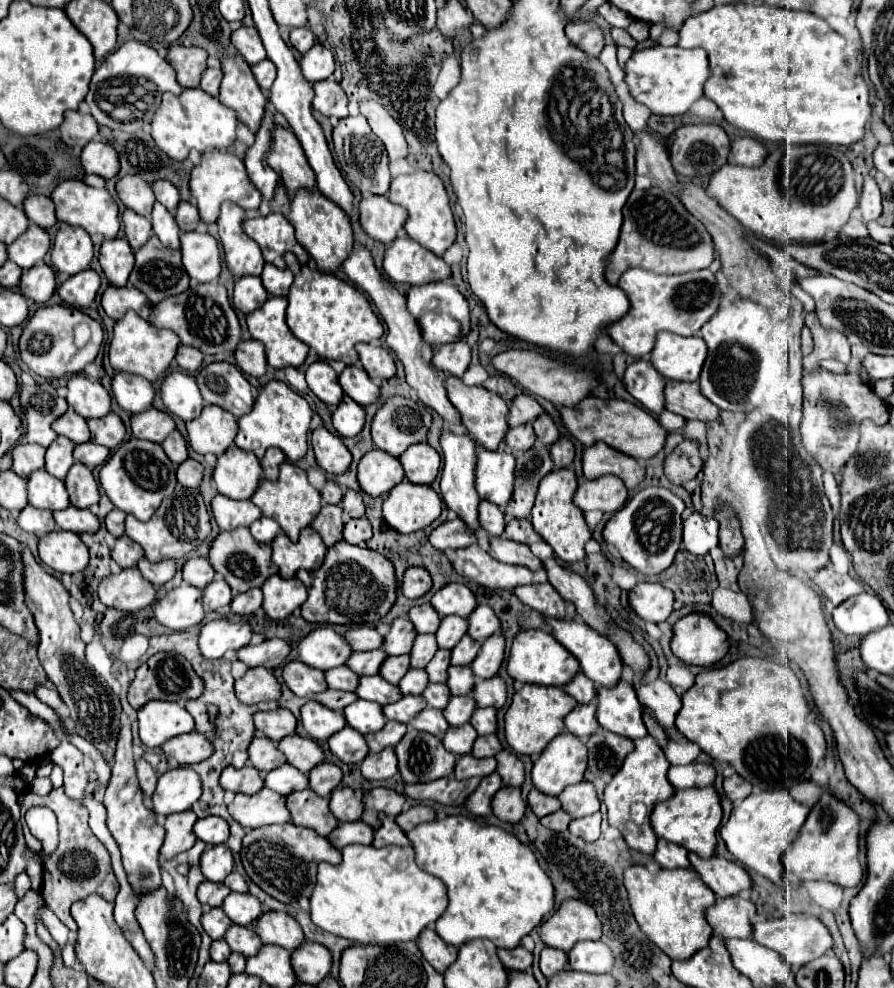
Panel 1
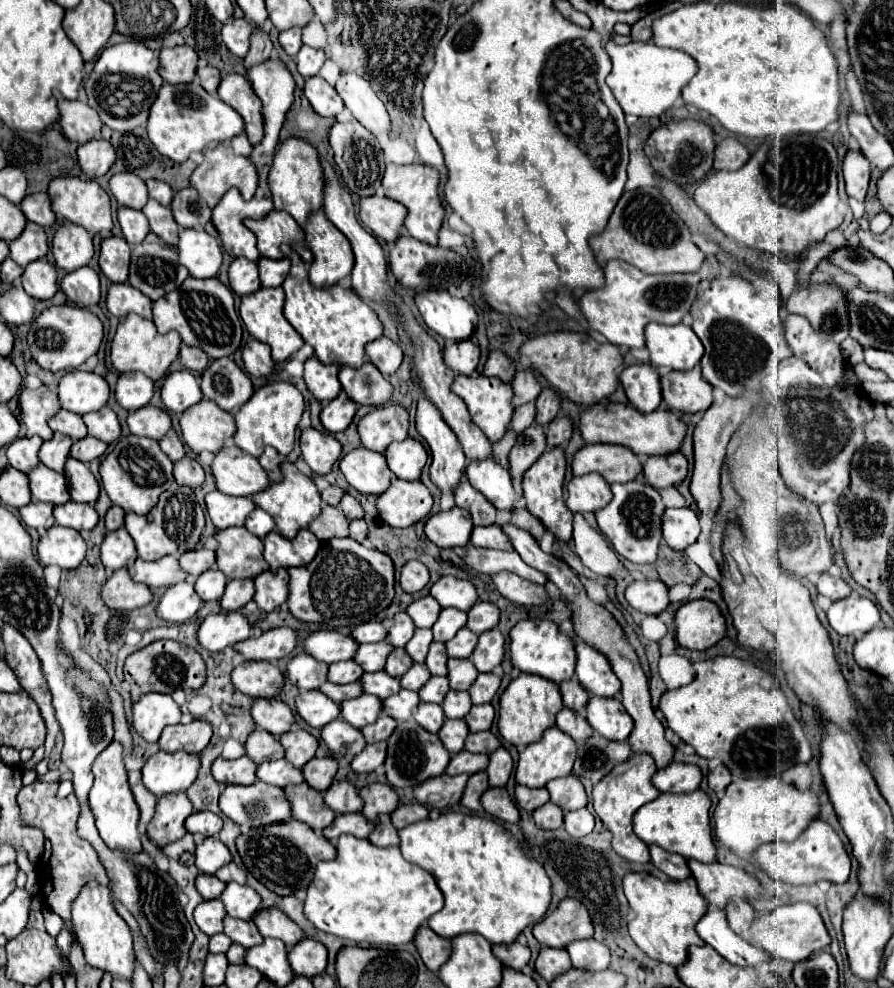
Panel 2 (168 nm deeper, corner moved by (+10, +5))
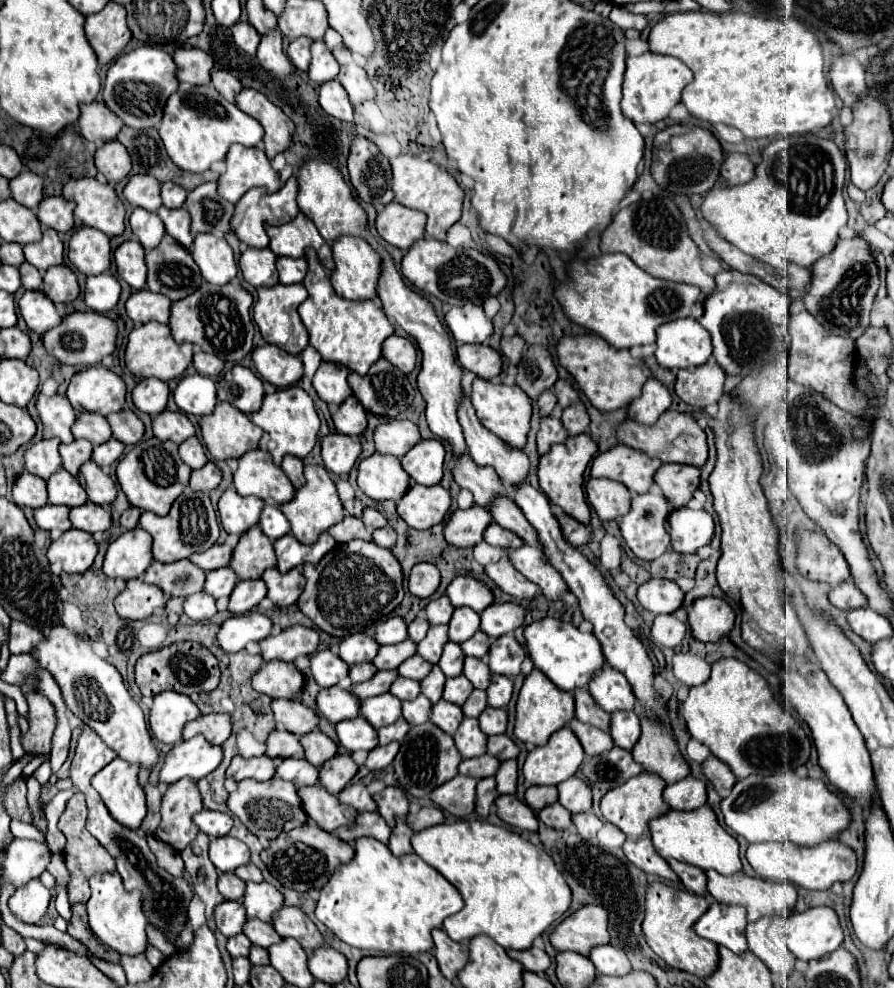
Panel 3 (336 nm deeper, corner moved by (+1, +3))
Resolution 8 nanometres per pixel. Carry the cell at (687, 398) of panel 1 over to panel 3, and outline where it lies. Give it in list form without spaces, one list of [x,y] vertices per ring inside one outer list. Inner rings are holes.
[[[705,363],[693,369],[681,369],[675,381],[675,393],[693,407],[707,407],[721,399],[725,385],[725,371],[717,363]]]

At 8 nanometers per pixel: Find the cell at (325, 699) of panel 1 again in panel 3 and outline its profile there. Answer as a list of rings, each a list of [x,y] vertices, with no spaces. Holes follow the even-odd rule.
[[[397,669],[393,671],[377,671],[373,679],[365,681],[365,683],[357,683],[351,691],[363,701],[367,697],[373,697],[373,695],[381,695],[381,693],[387,693],[391,683],[397,679]]]

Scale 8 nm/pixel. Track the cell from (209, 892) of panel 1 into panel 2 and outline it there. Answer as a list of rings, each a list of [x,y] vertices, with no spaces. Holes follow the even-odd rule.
[[[198,875],[196,877],[196,889],[198,889],[198,893],[204,897],[204,899],[216,899],[216,897],[220,897],[220,893],[224,891],[224,887],[226,887],[226,883],[222,883],[222,881],[218,881],[214,875]]]

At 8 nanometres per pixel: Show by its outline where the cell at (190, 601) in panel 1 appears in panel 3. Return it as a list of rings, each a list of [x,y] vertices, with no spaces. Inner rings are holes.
[[[199,591],[185,599],[185,615],[193,621],[209,621],[215,613],[215,599],[205,591]]]

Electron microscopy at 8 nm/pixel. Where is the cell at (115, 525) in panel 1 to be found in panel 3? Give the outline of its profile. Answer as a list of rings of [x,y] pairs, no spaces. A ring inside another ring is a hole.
[[[129,507],[123,515],[121,515],[121,527],[127,531],[127,529],[135,529],[137,523],[139,523],[139,517],[141,517],[141,509],[137,507]]]

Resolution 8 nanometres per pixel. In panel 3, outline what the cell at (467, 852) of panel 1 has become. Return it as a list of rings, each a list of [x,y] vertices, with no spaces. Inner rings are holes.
[[[461,819],[455,823],[433,825],[415,833],[411,845],[425,863],[435,867],[463,895],[465,907],[459,913],[447,917],[443,923],[445,933],[455,941],[469,941],[477,935],[487,935],[505,949],[529,949],[533,945],[533,939],[539,937],[553,921],[557,921],[571,905],[569,885],[565,883],[565,877],[561,875],[553,859],[543,849],[539,853],[533,843],[525,841],[511,829],[497,827],[487,821]]]

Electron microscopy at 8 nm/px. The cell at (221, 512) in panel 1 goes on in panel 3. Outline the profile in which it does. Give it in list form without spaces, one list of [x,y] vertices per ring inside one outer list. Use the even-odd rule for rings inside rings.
[[[227,489],[219,499],[219,517],[227,533],[243,535],[257,525],[263,509],[259,497],[241,497],[235,489]]]

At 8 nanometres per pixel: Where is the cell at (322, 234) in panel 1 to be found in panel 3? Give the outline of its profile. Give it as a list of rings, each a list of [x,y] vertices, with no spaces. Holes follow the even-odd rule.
[[[339,237],[333,241],[333,259],[335,259],[335,271],[331,275],[333,289],[339,297],[345,297],[349,301],[367,301],[377,297],[377,279],[381,277],[381,257],[369,243],[361,237]]]

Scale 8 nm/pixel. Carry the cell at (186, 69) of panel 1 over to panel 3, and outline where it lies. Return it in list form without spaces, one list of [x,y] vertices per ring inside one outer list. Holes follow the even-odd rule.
[[[179,47],[173,55],[177,63],[177,79],[189,85],[207,85],[209,73],[213,69],[213,57],[201,49],[183,49]]]

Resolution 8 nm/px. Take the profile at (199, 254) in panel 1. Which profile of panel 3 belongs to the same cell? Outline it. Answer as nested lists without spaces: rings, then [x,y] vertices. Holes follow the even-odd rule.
[[[209,233],[195,235],[191,255],[199,265],[203,279],[213,285],[227,285],[237,275],[233,249],[225,237],[215,237]]]

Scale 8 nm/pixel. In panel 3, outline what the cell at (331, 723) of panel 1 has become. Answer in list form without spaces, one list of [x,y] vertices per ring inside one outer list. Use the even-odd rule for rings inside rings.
[[[333,685],[319,691],[317,711],[335,725],[339,721],[359,717],[359,699],[355,695],[349,695],[347,687]]]

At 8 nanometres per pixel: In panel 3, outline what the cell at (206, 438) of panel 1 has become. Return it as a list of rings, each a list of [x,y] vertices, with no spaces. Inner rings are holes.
[[[217,403],[211,415],[199,419],[199,427],[205,447],[219,461],[229,457],[239,459],[243,453],[255,449],[263,435],[249,415],[229,403]]]

